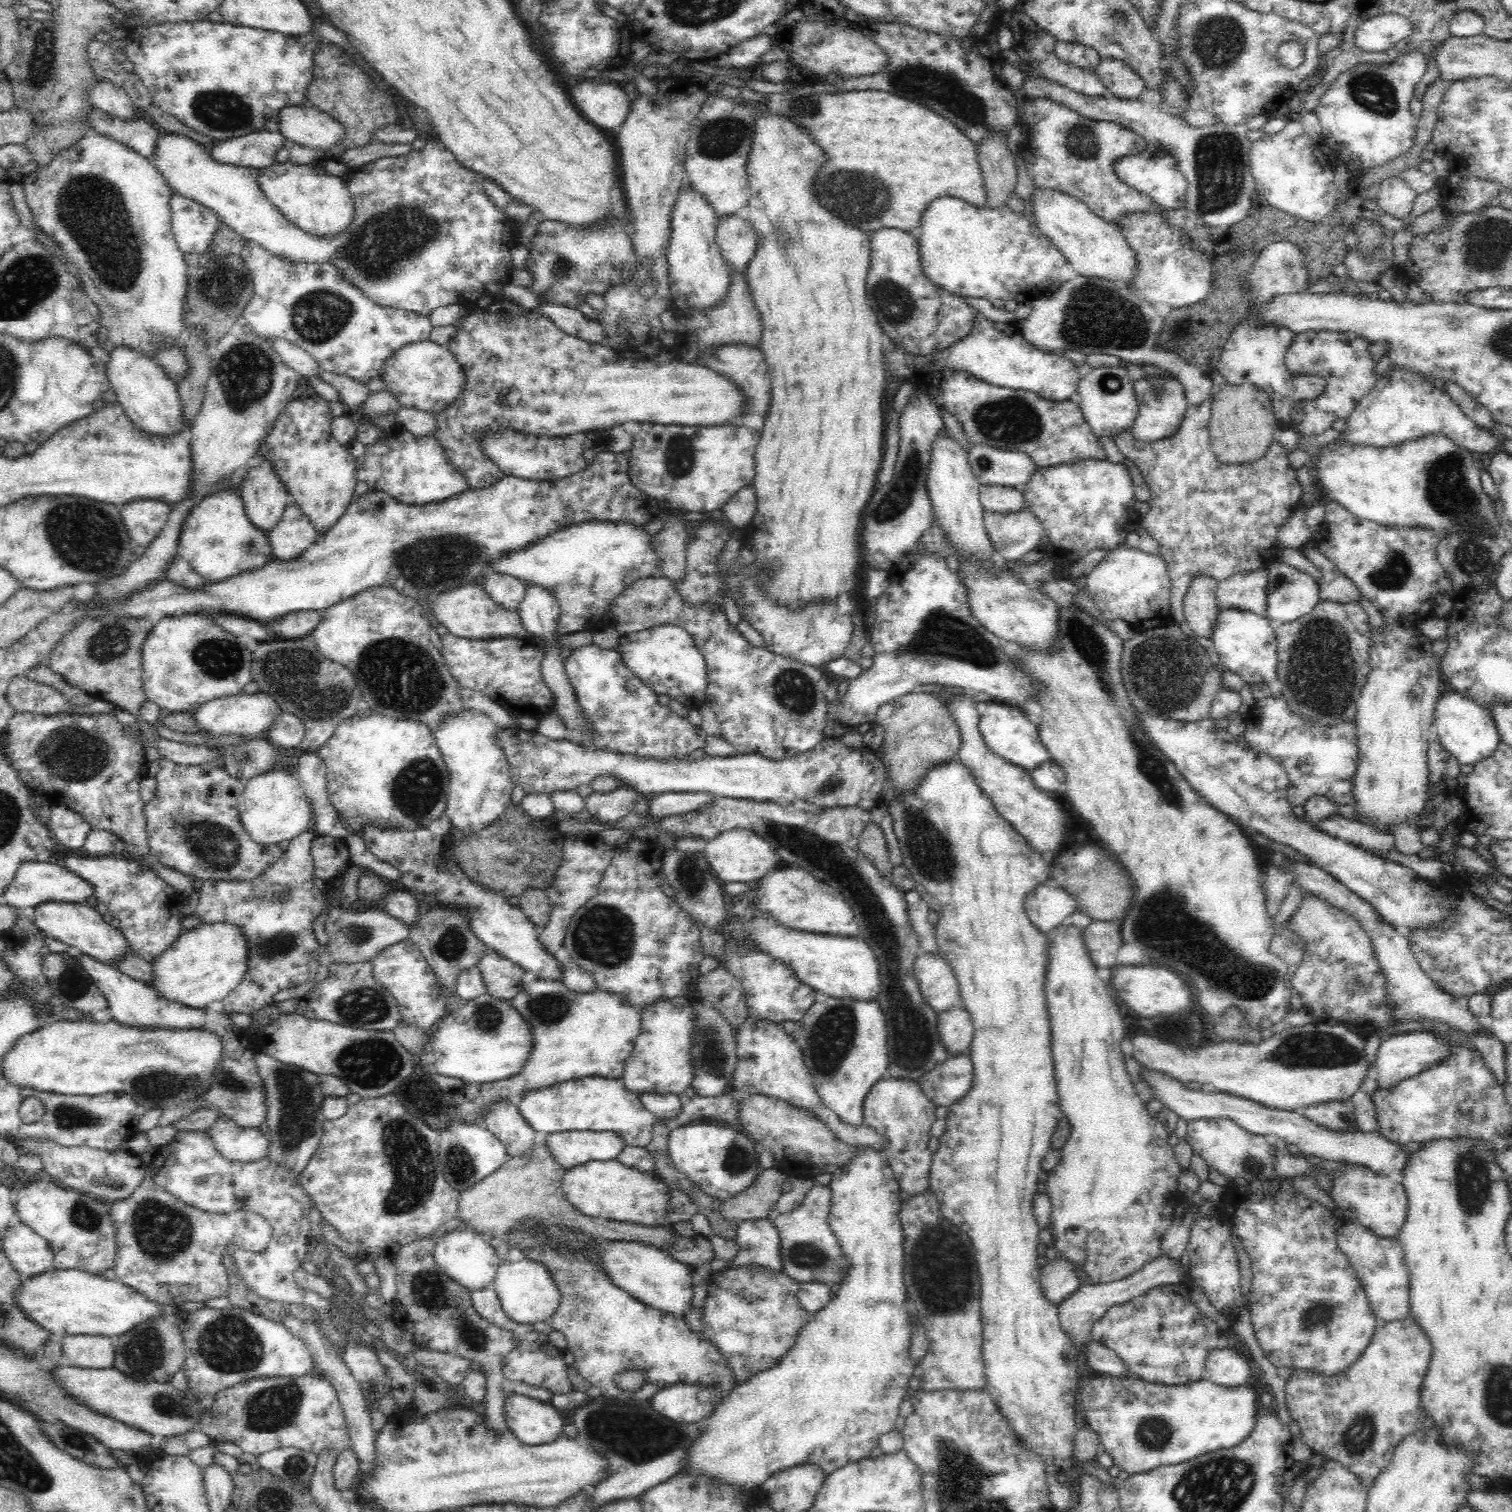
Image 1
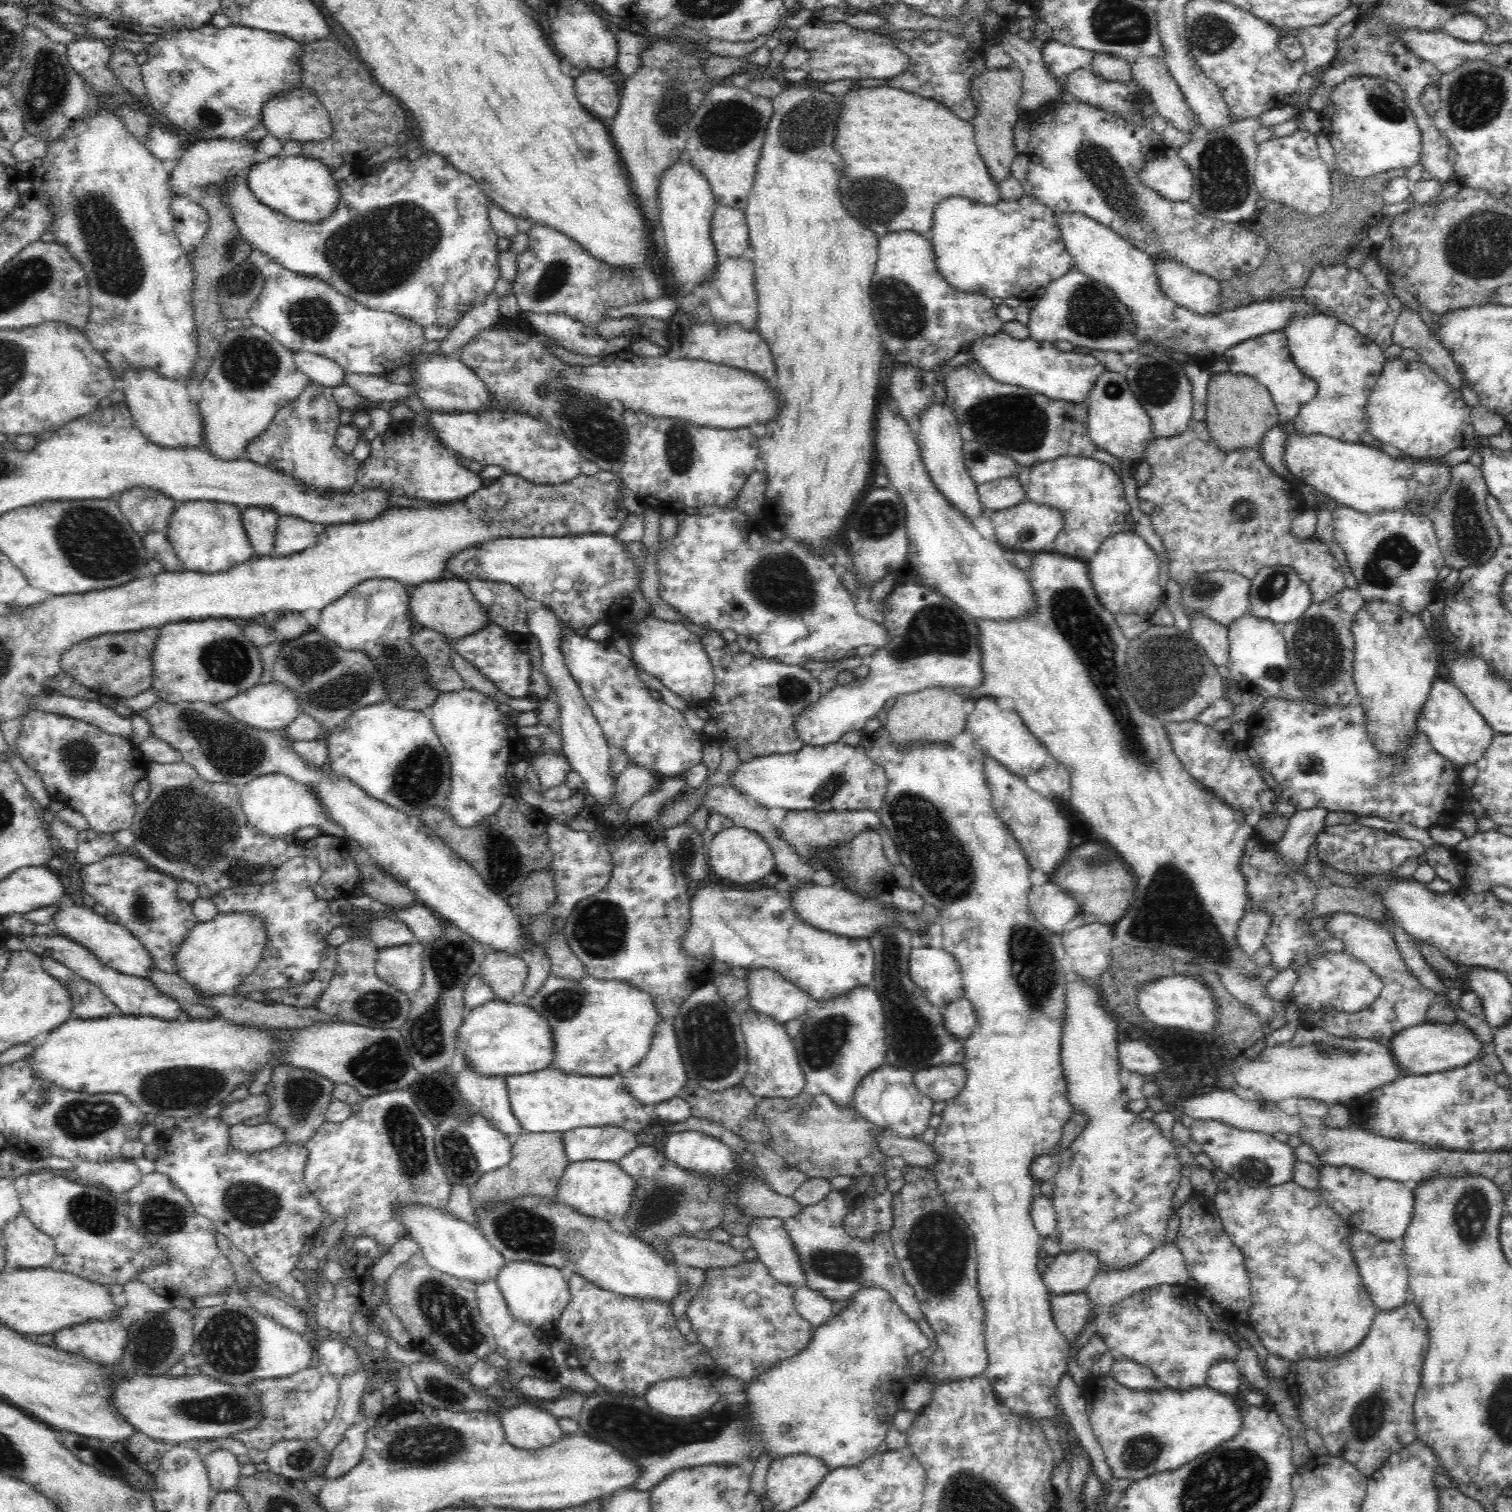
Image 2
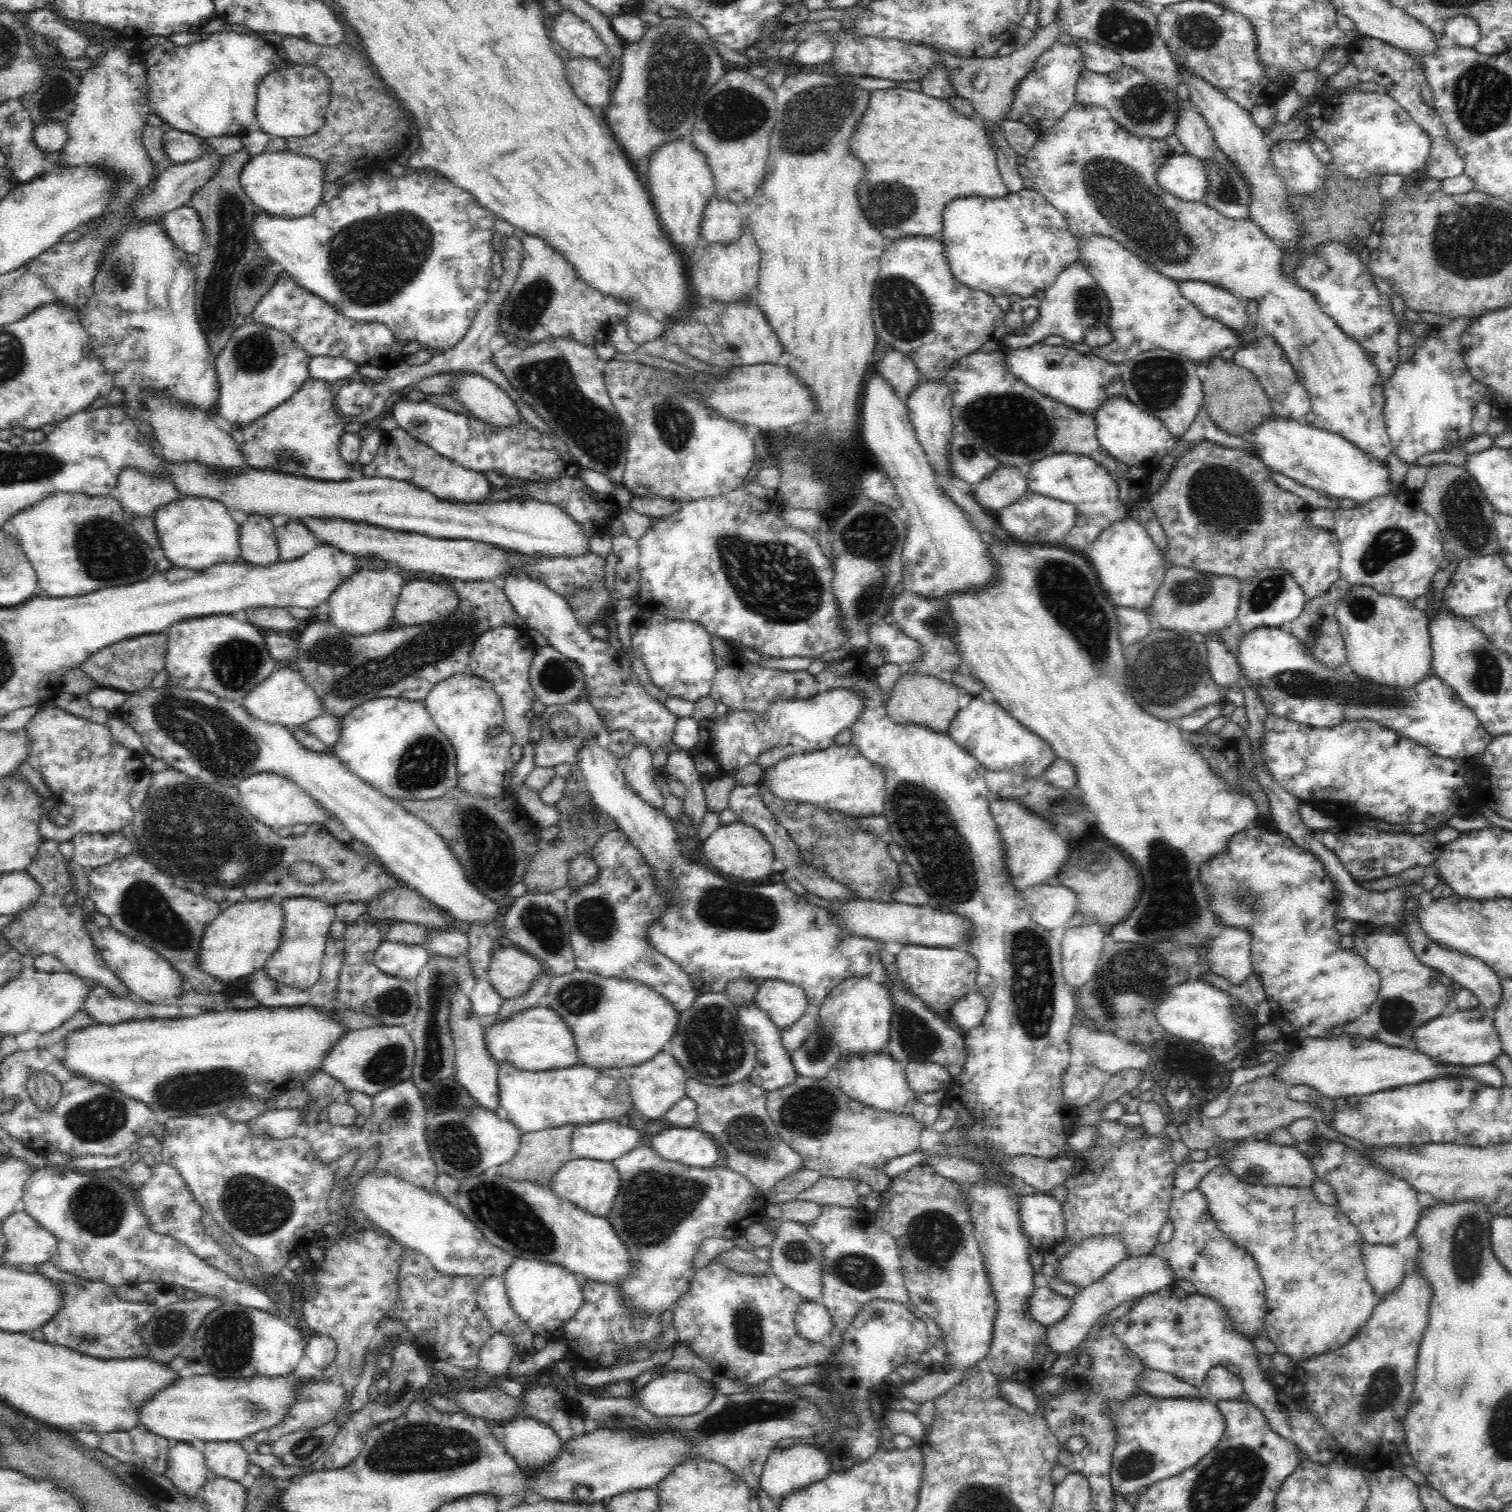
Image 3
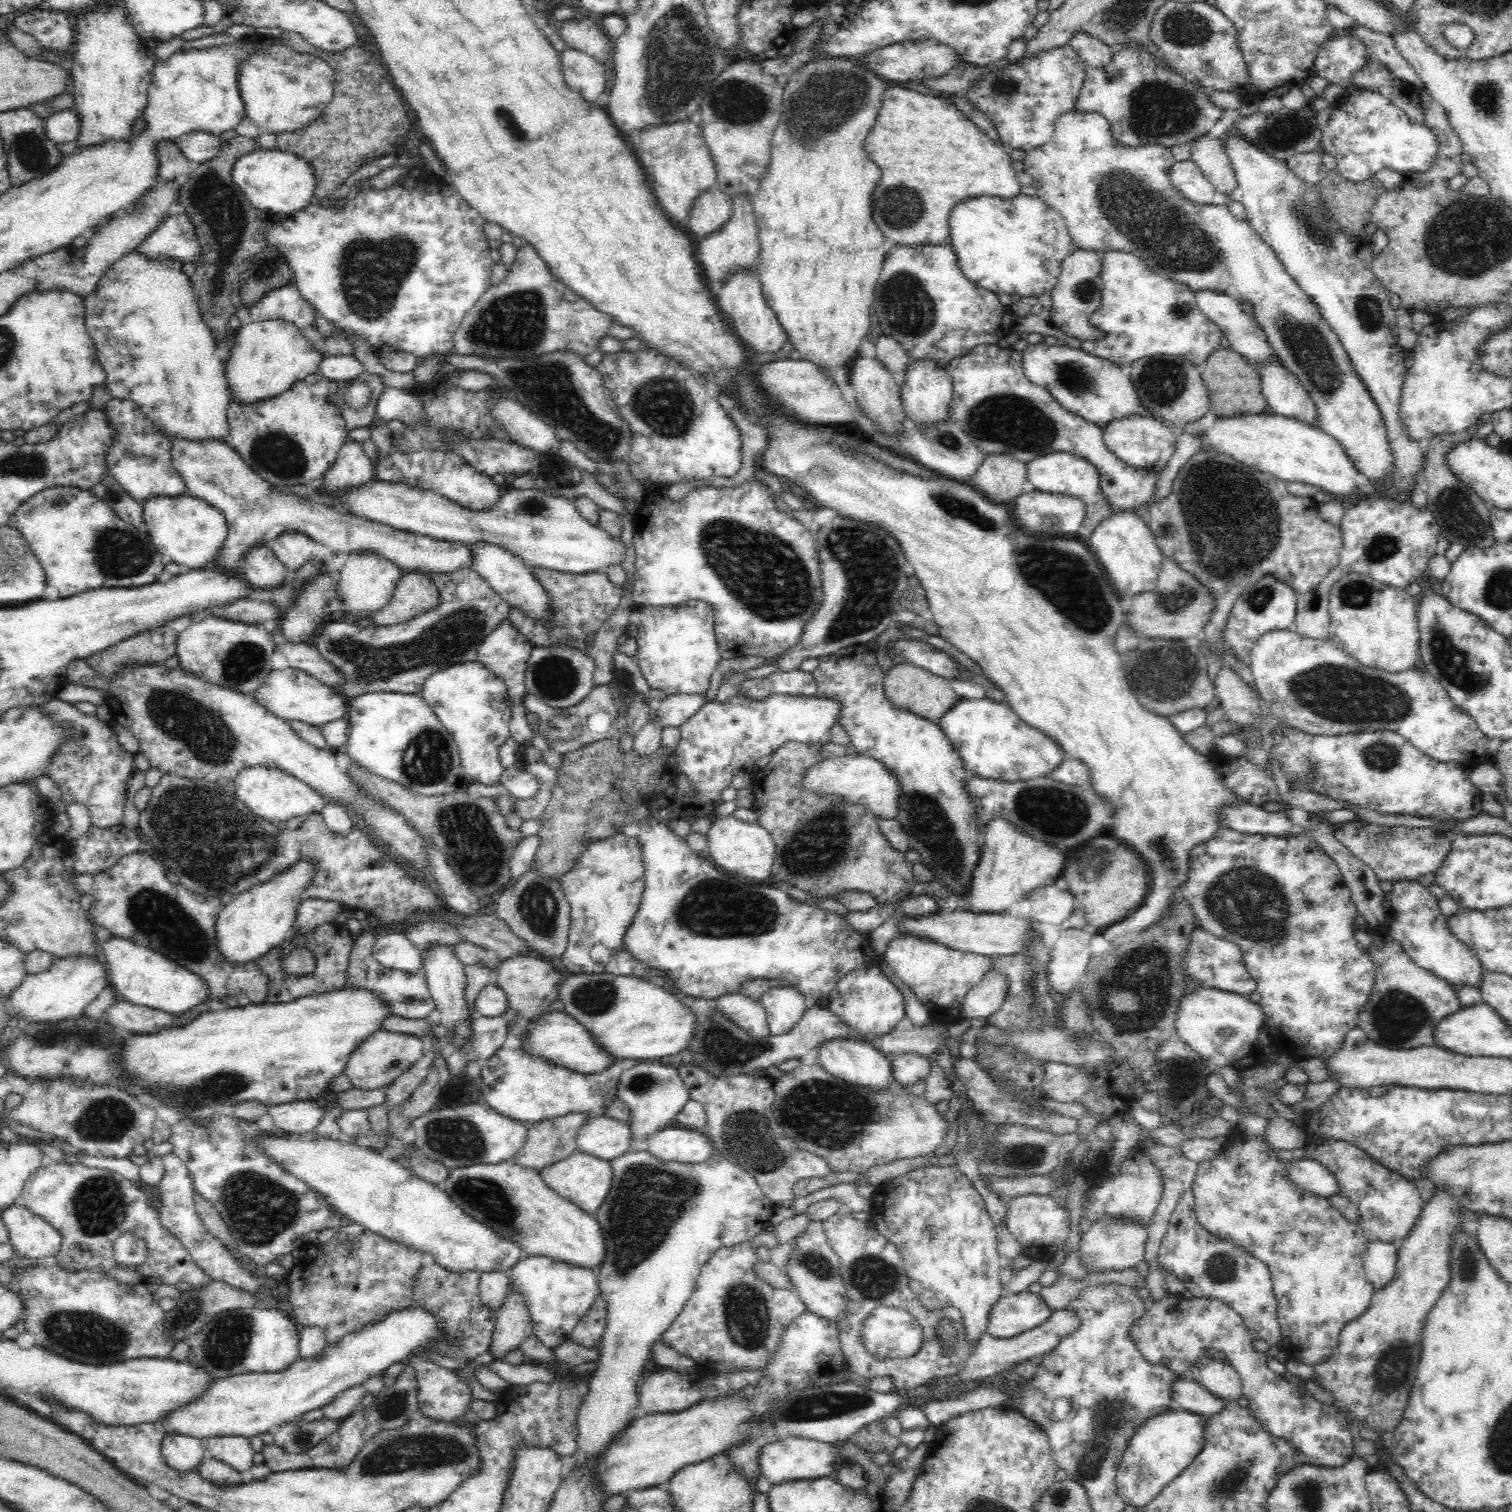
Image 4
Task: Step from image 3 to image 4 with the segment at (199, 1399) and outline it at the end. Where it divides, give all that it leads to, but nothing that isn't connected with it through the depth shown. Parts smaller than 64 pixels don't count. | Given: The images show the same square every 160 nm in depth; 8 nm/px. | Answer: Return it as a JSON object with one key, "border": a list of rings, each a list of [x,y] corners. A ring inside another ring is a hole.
{"border":[[[408,1307],[407,1309],[389,1314],[382,1322],[368,1326],[364,1330],[348,1334],[344,1340],[340,1340],[336,1346],[328,1347],[320,1356],[313,1359],[298,1359],[286,1370],[277,1373],[246,1373],[211,1380],[204,1392],[195,1398],[192,1403],[176,1408],[164,1414],[162,1420],[170,1428],[171,1432],[184,1435],[188,1438],[200,1440],[214,1437],[251,1436],[262,1435],[265,1432],[273,1432],[281,1424],[293,1422],[302,1414],[316,1410],[340,1395],[343,1390],[360,1385],[365,1380],[383,1374],[386,1368],[396,1362],[405,1362],[413,1355],[418,1346],[428,1348],[430,1341],[439,1338],[437,1318],[420,1307]]]}

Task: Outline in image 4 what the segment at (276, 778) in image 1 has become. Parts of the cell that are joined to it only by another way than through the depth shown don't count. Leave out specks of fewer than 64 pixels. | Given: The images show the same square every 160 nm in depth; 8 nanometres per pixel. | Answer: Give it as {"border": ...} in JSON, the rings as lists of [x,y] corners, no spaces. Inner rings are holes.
{"border":[[[255,766],[242,769],[233,784],[236,796],[238,800],[244,802],[245,808],[272,824],[286,822],[293,818],[306,820],[310,814],[321,814],[326,804],[306,783],[276,767]]]}

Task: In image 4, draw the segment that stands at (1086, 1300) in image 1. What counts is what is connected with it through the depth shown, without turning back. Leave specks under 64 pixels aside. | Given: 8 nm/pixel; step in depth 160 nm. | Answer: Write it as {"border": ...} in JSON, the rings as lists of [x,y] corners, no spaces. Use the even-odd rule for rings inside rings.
{"border":[[[1028,1289],[1016,1294],[1003,1293],[998,1303],[992,1307],[988,1320],[988,1333],[997,1339],[1010,1339],[1043,1324],[1054,1311],[1056,1310],[1042,1301],[1039,1293],[1030,1292]]]}

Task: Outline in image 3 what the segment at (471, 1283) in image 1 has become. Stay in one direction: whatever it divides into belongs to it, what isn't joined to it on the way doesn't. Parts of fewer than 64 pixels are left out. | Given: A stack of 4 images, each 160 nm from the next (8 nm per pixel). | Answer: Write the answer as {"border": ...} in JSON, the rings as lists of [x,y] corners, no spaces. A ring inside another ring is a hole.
{"border":[[[376,1171],[364,1173],[357,1182],[351,1206],[360,1210],[377,1231],[387,1234],[404,1248],[424,1255],[441,1274],[474,1277],[482,1282],[490,1276],[503,1277],[512,1262],[508,1252],[486,1242],[476,1225],[438,1192],[430,1193],[394,1175],[378,1175]]]}

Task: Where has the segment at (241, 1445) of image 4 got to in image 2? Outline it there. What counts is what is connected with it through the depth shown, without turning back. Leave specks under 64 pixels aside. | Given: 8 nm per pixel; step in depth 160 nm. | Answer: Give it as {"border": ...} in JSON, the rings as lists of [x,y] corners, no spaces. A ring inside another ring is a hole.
{"border":[[[216,1450],[203,1457],[208,1480],[216,1494],[234,1491],[240,1475],[240,1463],[236,1455],[228,1450]]]}

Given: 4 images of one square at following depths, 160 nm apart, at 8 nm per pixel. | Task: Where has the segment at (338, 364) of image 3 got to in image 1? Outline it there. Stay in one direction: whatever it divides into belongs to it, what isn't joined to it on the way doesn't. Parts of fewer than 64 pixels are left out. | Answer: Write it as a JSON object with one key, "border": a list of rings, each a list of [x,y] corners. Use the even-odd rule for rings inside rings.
{"border":[[[278,337],[269,339],[268,342],[272,350],[278,353],[281,362],[297,374],[300,374],[302,377],[318,375],[320,370],[318,364],[298,345],[286,342]]]}

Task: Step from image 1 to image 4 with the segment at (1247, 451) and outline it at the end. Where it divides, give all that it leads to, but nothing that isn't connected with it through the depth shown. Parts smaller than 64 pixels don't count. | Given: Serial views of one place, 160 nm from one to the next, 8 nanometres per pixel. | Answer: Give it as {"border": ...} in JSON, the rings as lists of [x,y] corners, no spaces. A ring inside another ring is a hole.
{"border":[[[1218,348],[1212,351],[1201,368],[1201,376],[1208,391],[1209,410],[1220,418],[1236,415],[1267,414],[1267,402],[1261,391],[1260,374],[1254,364],[1232,349]]]}

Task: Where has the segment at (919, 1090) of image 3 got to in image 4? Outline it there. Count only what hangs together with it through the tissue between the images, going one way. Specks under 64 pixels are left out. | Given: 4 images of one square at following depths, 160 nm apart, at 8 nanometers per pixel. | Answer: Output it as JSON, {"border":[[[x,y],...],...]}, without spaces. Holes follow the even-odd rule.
{"border":[[[912,1051],[904,1053],[902,1058],[892,1060],[892,1070],[896,1082],[908,1088],[920,1081],[925,1082],[931,1068],[932,1063],[928,1057]]]}

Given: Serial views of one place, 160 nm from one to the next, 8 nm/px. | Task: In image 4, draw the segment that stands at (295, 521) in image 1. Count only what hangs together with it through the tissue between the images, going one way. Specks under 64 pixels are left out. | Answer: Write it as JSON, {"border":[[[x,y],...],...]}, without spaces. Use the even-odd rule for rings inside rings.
{"border":[[[293,531],[276,536],[269,545],[286,570],[294,572],[312,559],[314,543],[309,535]]]}

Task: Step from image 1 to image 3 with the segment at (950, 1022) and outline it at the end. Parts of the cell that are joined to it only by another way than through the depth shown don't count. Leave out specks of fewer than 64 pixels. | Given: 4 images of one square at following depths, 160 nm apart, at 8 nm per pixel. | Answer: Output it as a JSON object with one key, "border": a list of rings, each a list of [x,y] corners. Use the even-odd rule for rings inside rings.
{"border":[[[970,991],[960,1000],[954,1002],[954,1006],[948,1011],[947,1016],[953,1020],[958,1030],[967,1033],[980,1026],[984,1014],[986,1014],[986,999],[980,991]]]}

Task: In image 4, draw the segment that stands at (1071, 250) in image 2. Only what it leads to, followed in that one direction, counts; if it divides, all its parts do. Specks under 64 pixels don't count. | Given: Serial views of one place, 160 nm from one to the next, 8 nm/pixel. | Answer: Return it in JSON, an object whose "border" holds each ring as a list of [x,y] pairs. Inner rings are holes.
{"border":[[[1104,250],[1100,252],[1100,278],[1102,304],[1090,319],[1092,327],[1106,336],[1096,342],[1082,342],[1082,351],[1120,366],[1130,366],[1138,358],[1154,354],[1169,354],[1190,358],[1196,367],[1202,368],[1212,351],[1219,348],[1223,333],[1200,313],[1194,291],[1154,272],[1142,258],[1119,250]]]}

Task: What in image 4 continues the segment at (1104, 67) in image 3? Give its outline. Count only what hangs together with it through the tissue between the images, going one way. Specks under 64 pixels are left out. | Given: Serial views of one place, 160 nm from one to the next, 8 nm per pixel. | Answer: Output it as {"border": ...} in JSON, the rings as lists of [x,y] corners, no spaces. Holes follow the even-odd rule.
{"border":[[[1075,33],[1069,40],[1069,45],[1080,55],[1087,69],[1108,66],[1114,56],[1110,46],[1088,33]]]}

